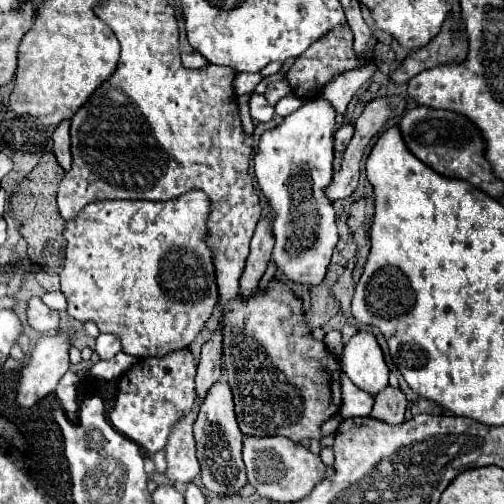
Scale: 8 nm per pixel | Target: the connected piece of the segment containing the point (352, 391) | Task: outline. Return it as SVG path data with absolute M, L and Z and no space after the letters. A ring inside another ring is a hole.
M341 373L340 378L342 403L341 416L343 418L353 418L353 416L369 416L373 408L373 398L359 390L351 382L345 373Z

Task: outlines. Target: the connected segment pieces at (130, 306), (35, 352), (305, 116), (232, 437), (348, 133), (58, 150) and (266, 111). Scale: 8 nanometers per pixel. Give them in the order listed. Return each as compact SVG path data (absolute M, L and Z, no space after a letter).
M191 190L187 194L181 194L175 200L167 202L137 202L137 200L111 200L111 202L93 202L87 204L75 220L69 220L65 226L65 240L67 240L67 250L65 250L65 266L61 270L61 292L67 296L67 312L75 320L81 322L95 322L99 332L113 334L121 340L123 352L139 358L149 358L149 356L165 356L167 352L181 350L189 346L195 336L203 330L205 322L213 314L217 300L219 300L219 290L215 282L215 264L213 264L213 250L207 246L207 216L211 212L211 200L207 194L201 190Z
M59 330L55 336L43 336L31 350L27 366L21 370L17 386L17 404L33 408L41 398L55 392L61 376L69 368L69 344L67 332Z
M323 98L305 102L299 110L283 118L281 126L263 132L257 146L257 154L253 158L259 188L265 194L265 200L273 214L275 248L273 248L271 260L277 264L277 270L285 274L285 278L301 286L321 284L321 280L325 278L327 266L331 262L333 248L339 240L337 226L335 226L335 208L333 208L333 202L325 196L325 188L327 184L331 184L331 178L333 178L333 130L335 130L333 106Z
M225 380L215 382L207 396L201 402L195 426L193 426L195 442L197 442L197 458L201 464L201 482L207 490L219 496L231 496L241 486L245 486L247 476L241 460L241 442L243 434L239 432L235 412L233 412L233 396L231 386Z
M349 124L341 126L341 128L335 132L335 166L341 166L343 152L345 152L347 144L349 144L351 136L353 136L353 126L349 126Z
M65 120L53 132L53 154L57 156L59 166L69 172L71 170L71 144L69 144L69 122Z
M251 94L249 98L249 110L251 110L251 118L259 120L259 122L269 122L275 116L273 106L267 104L263 94Z

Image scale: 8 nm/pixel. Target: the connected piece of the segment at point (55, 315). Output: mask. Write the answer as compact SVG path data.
M31 298L27 304L27 318L31 328L37 332L57 332L59 330L59 312L41 302L41 298Z

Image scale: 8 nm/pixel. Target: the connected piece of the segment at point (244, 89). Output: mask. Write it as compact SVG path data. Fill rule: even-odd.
M237 74L235 76L235 94L243 96L255 90L255 86L259 84L261 74Z

